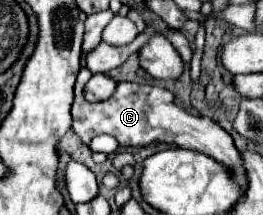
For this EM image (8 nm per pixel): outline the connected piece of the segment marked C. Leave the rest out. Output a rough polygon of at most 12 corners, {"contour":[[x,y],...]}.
{"contour":[[119,83],[99,105],[71,107],[83,143],[107,133],[121,147],[155,141],[209,155],[247,191],[233,139],[153,85]]}

